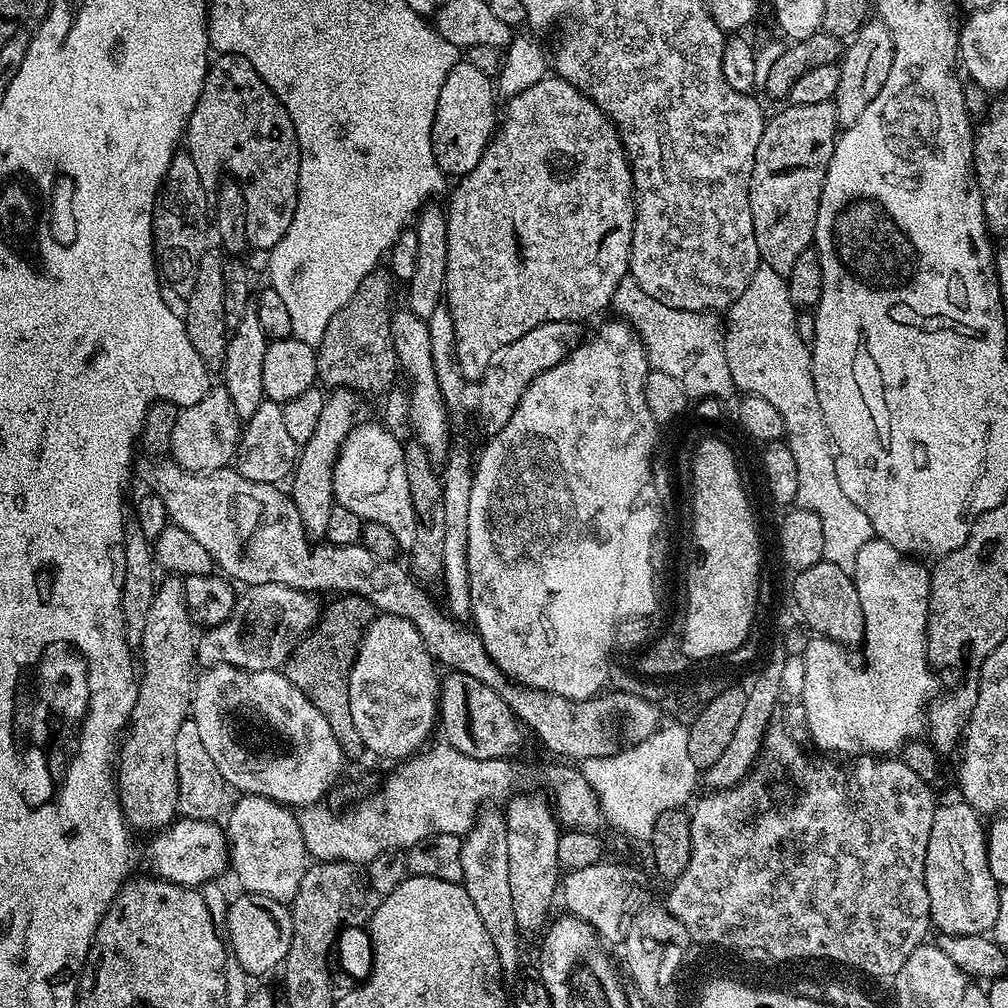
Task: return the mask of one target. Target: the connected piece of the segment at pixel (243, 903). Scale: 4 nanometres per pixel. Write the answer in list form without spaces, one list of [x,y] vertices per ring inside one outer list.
[[[244,892],[237,900],[233,899],[229,903],[222,924],[224,928],[228,927],[226,944],[231,955],[249,977],[264,976],[283,965],[292,941],[292,914],[289,905],[279,904],[274,898],[266,898],[257,892]]]

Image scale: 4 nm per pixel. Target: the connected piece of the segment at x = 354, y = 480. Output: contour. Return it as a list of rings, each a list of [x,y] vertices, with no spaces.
[[[380,422],[357,423],[340,447],[332,471],[332,495],[339,507],[354,510],[361,520],[386,526],[397,538],[399,547],[410,550],[414,546],[418,521],[410,498],[410,482],[406,482],[404,444],[396,441],[395,434]]]

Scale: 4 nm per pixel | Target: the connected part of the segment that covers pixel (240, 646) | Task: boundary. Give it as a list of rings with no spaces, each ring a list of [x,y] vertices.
[[[266,582],[245,587],[236,597],[236,605],[225,624],[219,624],[207,629],[196,642],[196,664],[204,668],[213,668],[215,664],[229,664],[240,668],[243,672],[271,672],[283,669],[288,662],[288,653],[295,648],[296,643],[303,640],[322,615],[322,604],[310,592],[303,592],[285,584]]]

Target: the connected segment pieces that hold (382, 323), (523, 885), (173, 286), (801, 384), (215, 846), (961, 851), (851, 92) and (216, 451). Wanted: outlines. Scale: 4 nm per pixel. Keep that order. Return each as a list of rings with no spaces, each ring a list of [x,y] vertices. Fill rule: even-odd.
[[[378,266],[358,285],[358,290],[354,290],[354,298],[330,318],[330,326],[326,326],[326,334],[318,346],[316,354],[316,371],[321,385],[328,384],[329,389],[346,388],[357,394],[365,392],[368,396],[383,397],[397,382],[398,365],[396,362],[396,351],[392,341],[392,314],[393,309],[388,308],[388,303],[392,300],[392,284],[394,277],[387,267]]]
[[[523,794],[507,801],[504,821],[508,827],[506,855],[510,857],[510,895],[514,897],[514,918],[521,933],[539,933],[553,915],[552,899],[555,896],[557,899],[562,884],[562,869],[558,862],[558,838],[562,828],[549,805],[547,808],[538,797]]]
[[[177,151],[168,167],[164,187],[156,195],[152,215],[152,247],[156,253],[156,270],[161,285],[180,298],[188,297],[194,290],[194,282],[198,278],[196,267],[202,254],[210,248],[210,220],[204,217],[207,212],[209,215],[210,200],[204,196],[207,195],[200,186],[194,158],[190,158],[187,151]]]
[[[761,263],[760,268],[754,270],[754,278],[750,278],[750,286],[746,286],[746,290],[742,290],[742,298],[738,298],[726,310],[726,331],[724,333],[724,341],[726,342],[726,362],[730,362],[732,383],[741,393],[757,396],[758,398],[766,398],[766,402],[770,402],[778,409],[778,414],[782,414],[784,440],[788,445],[790,454],[794,454],[794,463],[798,465],[798,494],[796,495],[796,504],[801,508],[810,510],[814,514],[818,514],[818,518],[822,520],[822,550],[824,551],[824,559],[834,562],[834,566],[842,566],[843,568],[851,570],[856,564],[858,550],[862,550],[862,546],[866,546],[866,542],[870,542],[874,538],[874,533],[870,526],[870,518],[866,518],[866,514],[862,514],[862,510],[858,510],[858,506],[854,506],[854,502],[850,502],[850,498],[846,498],[846,493],[842,490],[842,486],[838,486],[836,454],[832,446],[832,436],[826,430],[826,418],[822,418],[822,406],[818,406],[818,390],[814,390],[812,349],[810,344],[799,336],[799,332],[796,329],[797,317],[798,309],[796,305],[792,303],[792,299],[790,298],[787,279],[783,276],[779,276],[774,270],[770,270],[770,266]]]
[[[177,819],[167,828],[157,831],[148,844],[148,864],[151,875],[171,884],[199,889],[207,882],[215,881],[230,864],[228,837],[216,820]]]
[[[957,802],[957,804],[941,803],[934,814],[934,826],[930,826],[930,842],[926,846],[926,870],[924,871],[924,881],[926,882],[926,894],[930,894],[930,914],[933,925],[945,936],[983,936],[991,933],[994,922],[998,918],[998,898],[1000,897],[1001,885],[996,883],[996,879],[990,874],[988,869],[988,846],[986,843],[986,824],[981,813],[972,809],[969,804]]]
[[[876,18],[869,19],[856,31],[856,35],[847,41],[839,61],[840,81],[834,97],[837,125],[853,124],[862,114],[862,110],[866,110],[866,106],[874,102],[886,78],[890,78],[890,66],[894,66],[895,53],[890,30]]]
[[[223,386],[213,387],[194,406],[179,409],[170,449],[170,456],[188,472],[210,472],[233,463],[240,443],[242,421]]]

